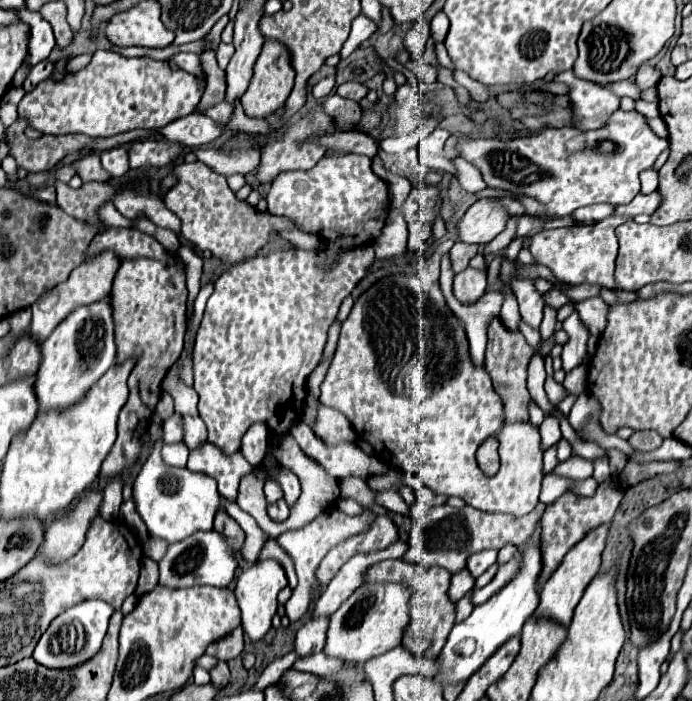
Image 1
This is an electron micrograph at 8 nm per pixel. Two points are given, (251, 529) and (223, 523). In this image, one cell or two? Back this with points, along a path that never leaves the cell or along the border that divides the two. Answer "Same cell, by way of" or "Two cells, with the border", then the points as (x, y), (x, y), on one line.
Two cells, with the border (222, 505), (226, 513), (233, 517), (244, 530), (245, 543), (241, 551)

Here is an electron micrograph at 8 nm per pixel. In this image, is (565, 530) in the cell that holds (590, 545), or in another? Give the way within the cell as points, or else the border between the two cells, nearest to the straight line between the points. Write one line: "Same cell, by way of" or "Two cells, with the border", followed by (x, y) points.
Two cells, with the border (538, 591), (550, 579), (554, 571), (558, 569), (566, 553), (576, 543), (579, 543), (596, 527), (610, 522)

